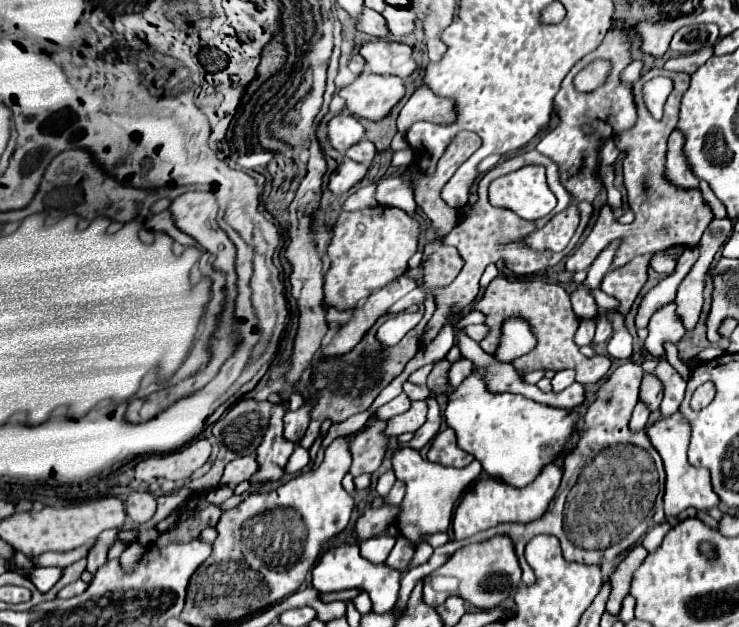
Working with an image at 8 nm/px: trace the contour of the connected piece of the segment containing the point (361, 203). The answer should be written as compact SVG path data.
M367 182L363 184L359 190L355 190L343 204L341 210L359 210L359 208L369 208L369 206L375 206L375 200L373 200L373 184Z

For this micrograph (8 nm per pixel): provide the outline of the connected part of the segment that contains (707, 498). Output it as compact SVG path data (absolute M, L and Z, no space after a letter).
M675 412L671 416L659 416L647 426L647 438L651 440L653 448L663 456L665 472L667 472L667 482L665 482L665 514L667 516L677 516L687 508L713 508L719 504L717 494L711 488L709 472L705 468L695 468L687 460L687 444L689 444L689 422L681 412Z

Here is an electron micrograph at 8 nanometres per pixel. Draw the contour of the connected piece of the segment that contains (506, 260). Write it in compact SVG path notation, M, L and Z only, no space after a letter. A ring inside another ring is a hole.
M509 158L509 160L501 162L501 164L497 164L493 170L489 170L489 172L479 180L479 188L477 188L479 198L477 198L477 202L475 202L473 206L465 206L465 208L463 208L465 218L461 218L459 224L449 232L449 238L445 238L445 244L455 246L455 248L459 250L459 254L461 254L461 258L463 258L465 264L463 264L463 270L459 272L457 280L453 280L453 284L449 284L449 288L441 288L441 290L437 288L437 312L435 312L435 316L429 320L429 324L427 324L427 328L425 328L425 334L423 334L423 342L425 342L425 344L431 342L431 340L437 336L437 332L441 330L441 326L443 326L445 320L447 320L447 310L449 310L451 306L455 306L455 308L453 308L453 316L451 316L451 320L455 320L457 312L459 312L461 308L469 306L469 304L477 298L477 292L479 292L479 278L481 278L485 266L491 264L491 252L497 252L497 260L501 260L505 267L515 274L533 274L533 272L537 272L537 270L541 270L541 268L555 266L563 256L571 254L575 242L571 242L569 248L565 248L563 252L549 252L549 250L535 252L535 250L527 248L527 244L523 242L525 236L529 236L533 230L543 228L543 226L549 222L547 216L545 216L545 218L539 218L539 220L535 220L535 222L529 222L519 218L517 214L513 214L513 212L509 212L509 210L499 210L499 208L493 208L493 206L489 204L489 200L487 200L487 188L489 188L489 184L491 184L491 180L495 180L495 178L499 178L499 176L503 176L503 174L509 174L509 172L513 172L513 170L517 170L517 168L519 168L519 162L515 162L515 160L511 162L511 158Z

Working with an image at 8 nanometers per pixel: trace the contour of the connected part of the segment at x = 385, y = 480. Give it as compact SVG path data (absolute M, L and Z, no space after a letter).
M387 470L381 478L379 478L379 482L377 482L377 492L379 492L379 496L381 498L385 498L387 494L389 494L389 490L391 490L391 486L395 484L395 472L393 470Z

